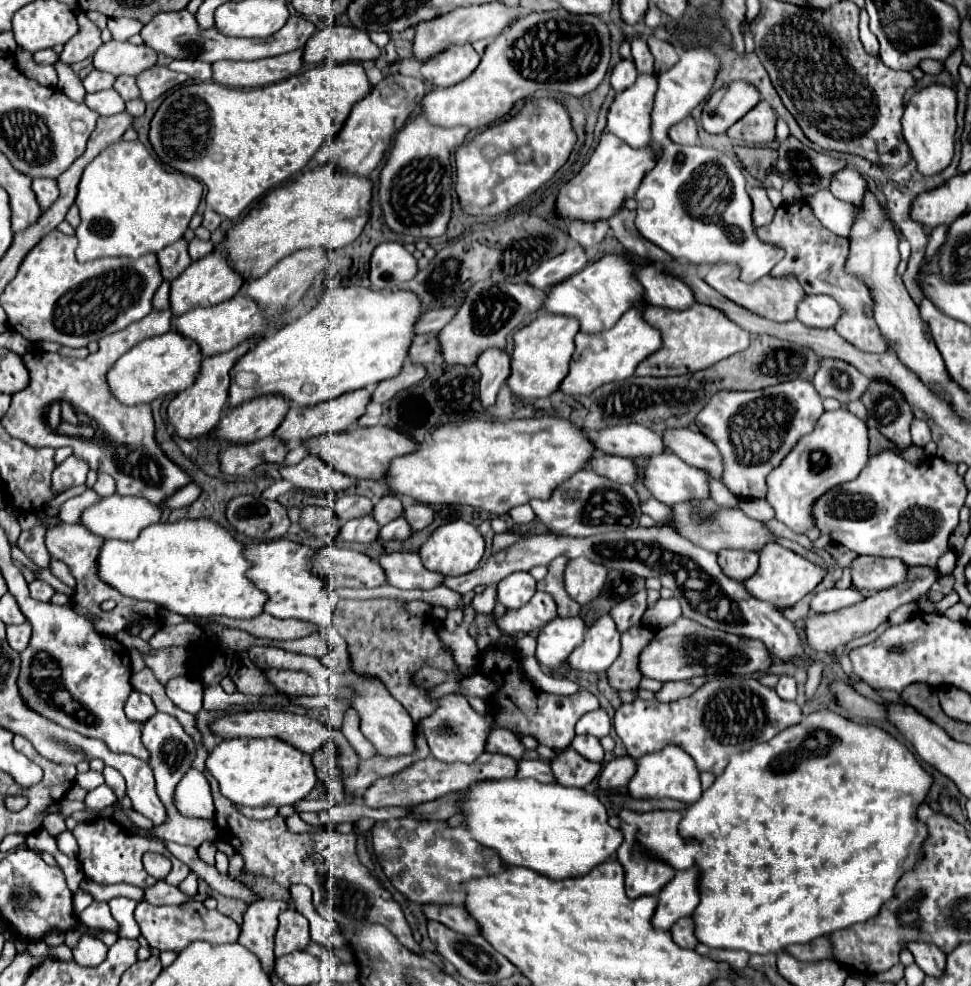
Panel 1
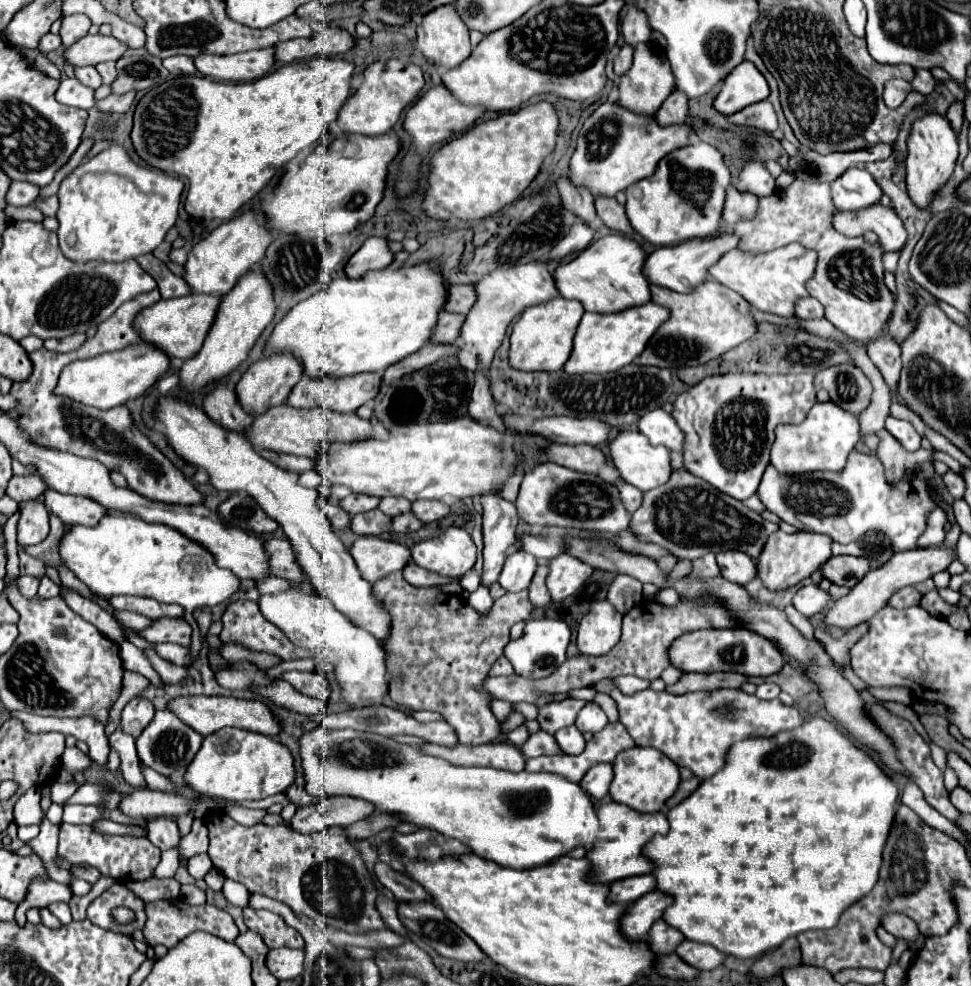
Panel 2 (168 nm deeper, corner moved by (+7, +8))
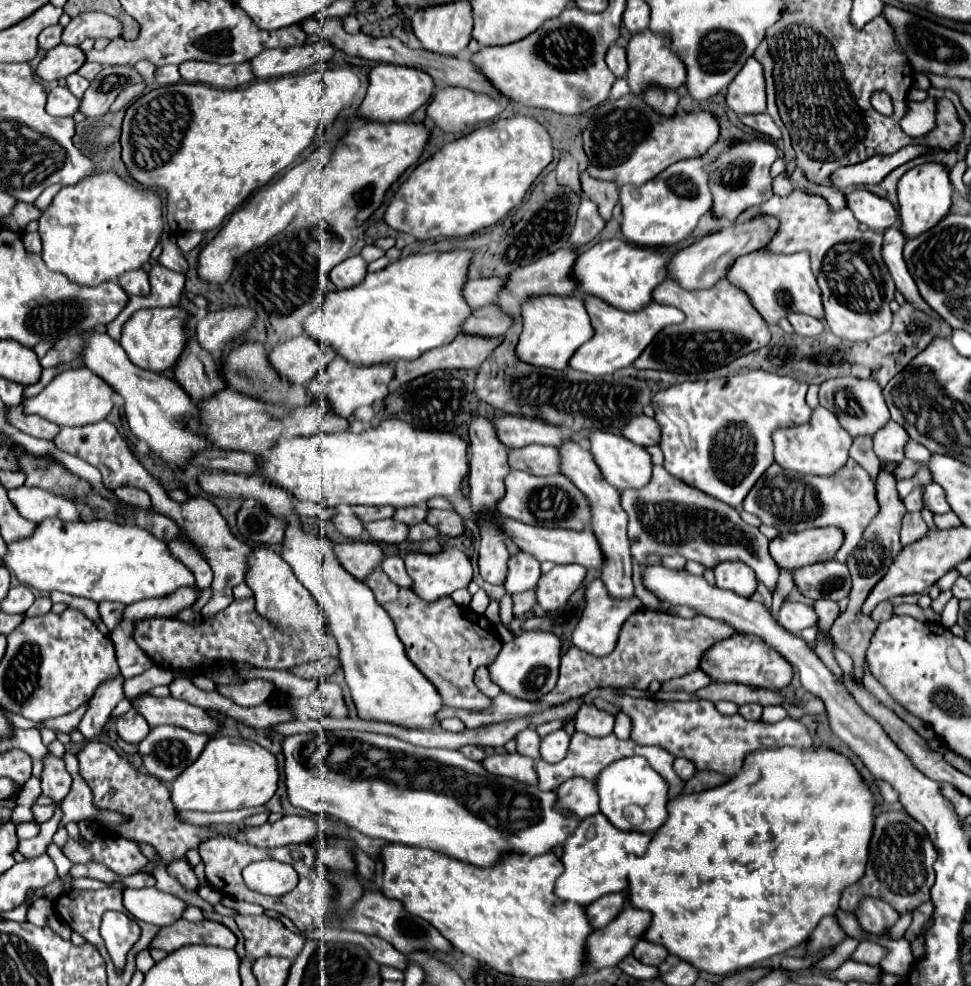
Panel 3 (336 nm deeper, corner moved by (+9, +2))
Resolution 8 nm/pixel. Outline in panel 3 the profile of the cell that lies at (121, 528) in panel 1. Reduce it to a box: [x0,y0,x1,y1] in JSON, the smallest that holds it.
[8,485,80,523]

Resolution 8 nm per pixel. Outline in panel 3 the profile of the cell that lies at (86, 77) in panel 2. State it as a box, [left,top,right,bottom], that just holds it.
[66,73,90,99]

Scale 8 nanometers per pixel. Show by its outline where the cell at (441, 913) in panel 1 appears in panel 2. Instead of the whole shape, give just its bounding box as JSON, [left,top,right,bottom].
[374,861,430,901]

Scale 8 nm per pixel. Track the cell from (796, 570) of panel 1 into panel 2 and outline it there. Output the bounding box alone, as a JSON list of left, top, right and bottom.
[758,531,832,589]

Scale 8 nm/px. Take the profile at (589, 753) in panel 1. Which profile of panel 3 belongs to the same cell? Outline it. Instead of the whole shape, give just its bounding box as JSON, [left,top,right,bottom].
[540,731,570,763]

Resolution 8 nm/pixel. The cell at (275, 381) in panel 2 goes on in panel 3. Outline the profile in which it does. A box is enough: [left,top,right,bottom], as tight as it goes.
[268,335,336,385]

